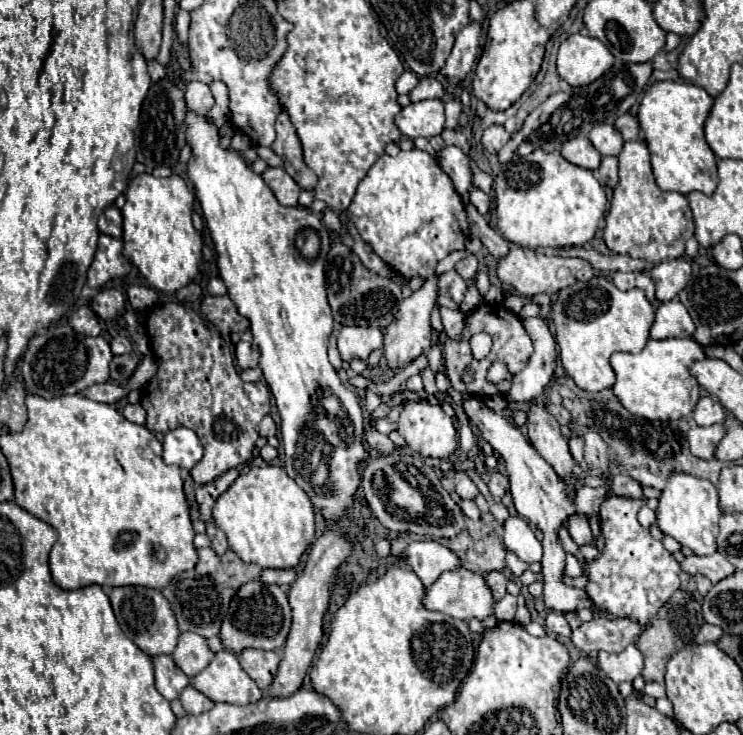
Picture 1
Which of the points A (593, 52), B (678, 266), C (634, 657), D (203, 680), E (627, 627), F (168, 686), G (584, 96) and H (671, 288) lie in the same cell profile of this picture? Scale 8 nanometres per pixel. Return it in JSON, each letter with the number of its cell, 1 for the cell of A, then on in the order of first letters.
{"A":1,"B":2,"C":3,"D":4,"E":5,"F":6,"G":7,"H":2}

